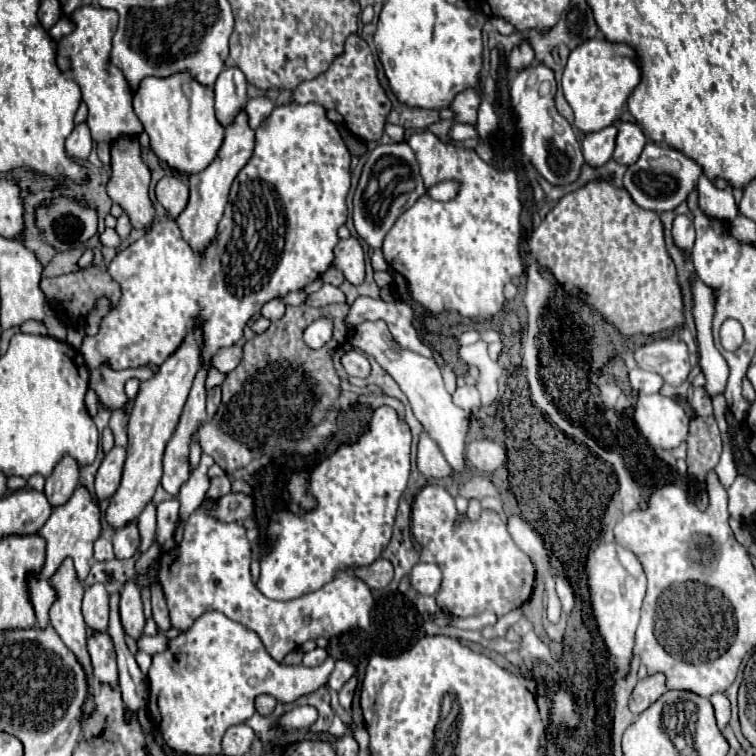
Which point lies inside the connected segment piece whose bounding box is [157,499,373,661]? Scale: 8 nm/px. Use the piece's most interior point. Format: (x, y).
(209, 570)

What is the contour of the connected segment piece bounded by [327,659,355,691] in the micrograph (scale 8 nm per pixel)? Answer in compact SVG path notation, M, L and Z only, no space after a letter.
M339 659L331 677L329 677L329 681L327 681L327 687L333 689L333 691L339 691L343 687L343 683L349 681L349 677L353 677L353 673L355 673L355 667L349 661Z

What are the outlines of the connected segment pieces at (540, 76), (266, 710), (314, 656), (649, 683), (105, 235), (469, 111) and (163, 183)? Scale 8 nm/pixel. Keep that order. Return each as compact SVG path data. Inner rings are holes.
M533 61L529 67L515 71L511 79L511 105L519 117L519 131L521 131L521 151L531 159L535 169L553 185L567 185L577 179L579 169L583 165L581 145L567 123L555 109L555 93L557 81L551 67L541 61Z
M267 695L255 699L255 709L257 709L257 713L261 713L261 715L265 715L265 717L269 717L269 715L273 713L275 705L277 705L277 701L275 701L273 697L267 697Z
M317 647L317 649L309 651L309 653L305 653L305 657L303 657L303 665L305 665L305 667L315 667L315 665L319 665L325 657L327 657L327 651Z
M655 673L649 675L645 679L641 679L633 693L631 693L631 701L629 707L633 713L643 713L647 707L651 707L663 693L667 691L667 677L663 673Z
M105 229L105 231L99 235L99 241L101 241L101 245L105 245L105 247L119 247L119 243L121 243L121 239L119 239L119 235L117 235L115 229Z
M467 87L461 91L455 101L451 103L451 109L455 111L455 119L459 123L477 123L477 109L481 105L479 97L479 87Z
M167 173L155 187L157 201L167 209L171 217L177 217L189 201L189 185L177 173Z

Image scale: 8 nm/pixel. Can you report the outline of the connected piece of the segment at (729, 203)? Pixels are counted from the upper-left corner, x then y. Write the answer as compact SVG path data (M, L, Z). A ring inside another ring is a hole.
M705 175L699 177L697 201L699 201L699 209L711 219L733 221L737 217L737 205L733 199L733 191L729 187L727 189L715 187Z

